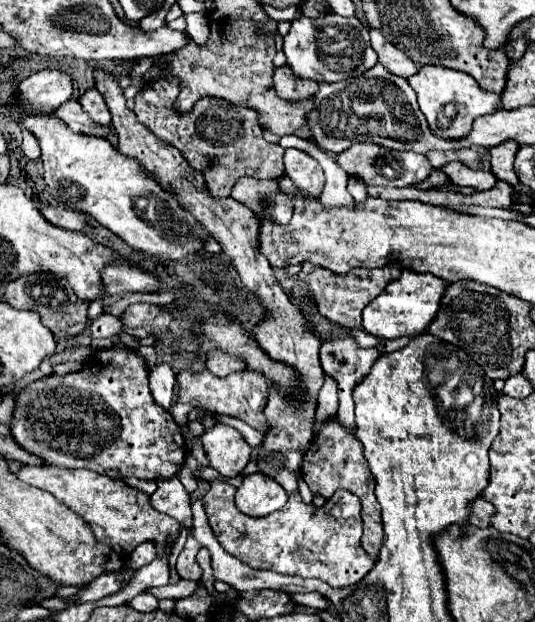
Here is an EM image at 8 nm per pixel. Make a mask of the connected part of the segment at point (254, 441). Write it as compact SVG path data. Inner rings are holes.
M216 414L216 416L214 416L214 420L216 420L216 422L230 424L232 428L236 428L236 430L246 438L246 442L248 442L252 448L260 446L260 438L262 438L262 434L260 434L260 432L256 432L256 430L252 430L246 422L238 420L238 418L234 418L234 416L222 416L222 414Z

